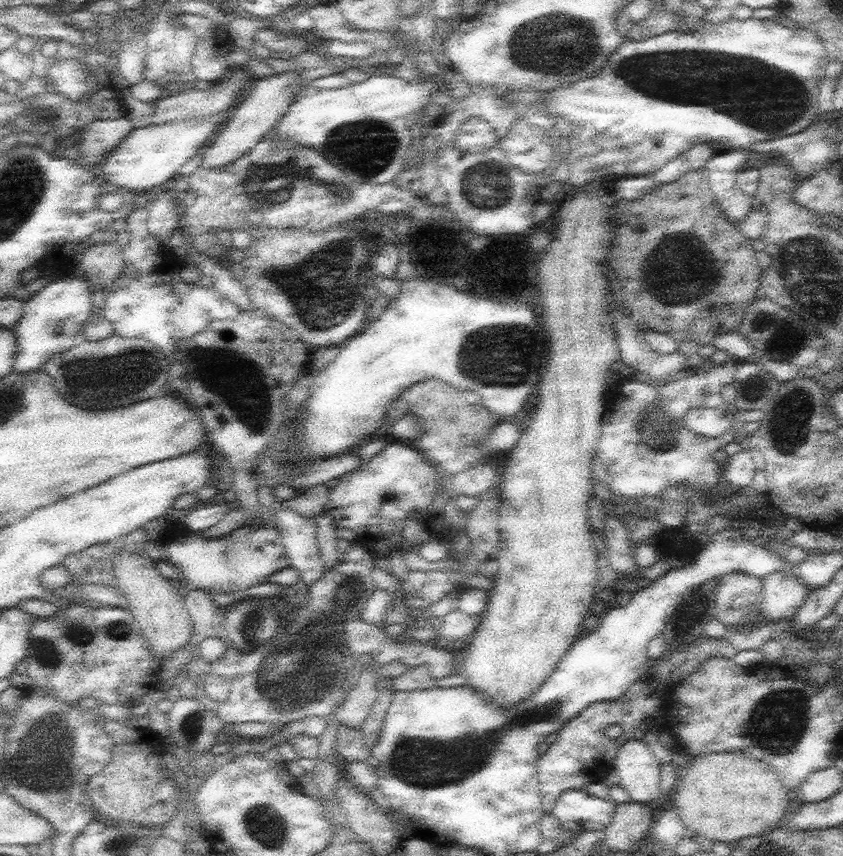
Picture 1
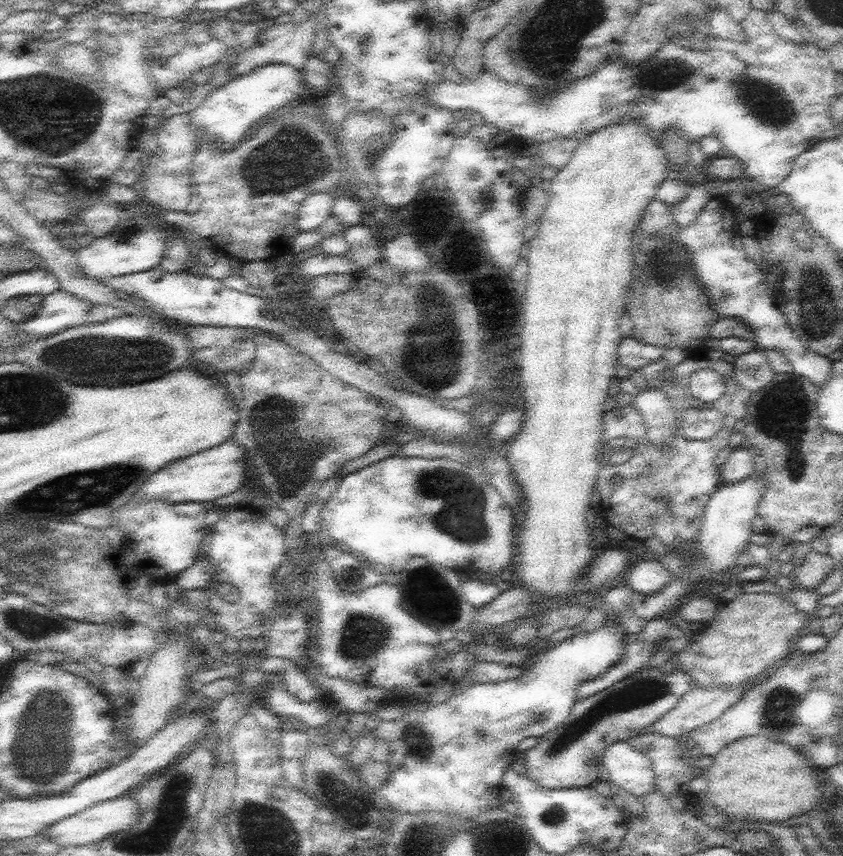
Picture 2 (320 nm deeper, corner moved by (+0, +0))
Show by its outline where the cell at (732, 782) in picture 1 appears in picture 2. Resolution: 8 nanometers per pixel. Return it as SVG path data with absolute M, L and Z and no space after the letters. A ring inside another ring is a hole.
M749 736L729 744L716 753L714 763L705 768L706 798L723 810L732 821L746 817L762 822L803 819L820 800L822 773L812 770L813 760L790 744L772 742L766 736Z

